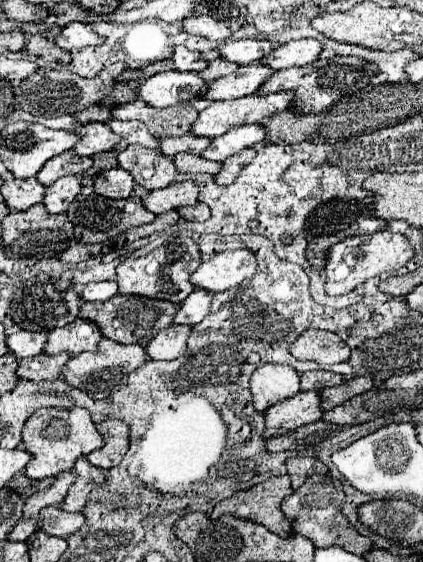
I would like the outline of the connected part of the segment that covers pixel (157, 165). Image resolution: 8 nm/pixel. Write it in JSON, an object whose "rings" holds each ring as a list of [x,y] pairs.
{"rings":[[[128,145],[118,153],[118,167],[128,171],[138,185],[148,191],[162,189],[174,181],[174,163],[160,149],[146,149],[142,145]]]}

